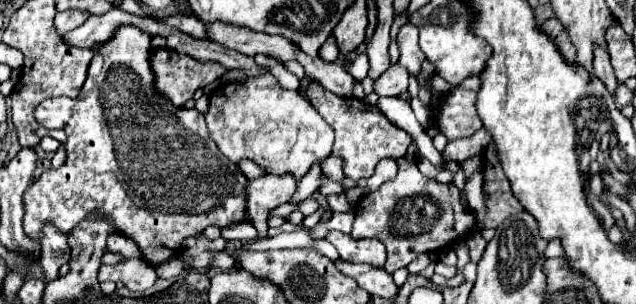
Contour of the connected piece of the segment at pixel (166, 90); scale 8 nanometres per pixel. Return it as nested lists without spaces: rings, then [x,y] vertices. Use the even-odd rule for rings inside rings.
[[[153,49],[151,51],[151,67],[155,71],[155,89],[159,91],[159,95],[163,95],[165,99],[171,99],[171,103],[175,107],[181,107],[185,101],[193,99],[193,93],[201,87],[205,87],[207,83],[219,79],[225,75],[225,67],[219,63],[199,63],[189,55],[179,55],[171,49]]]

